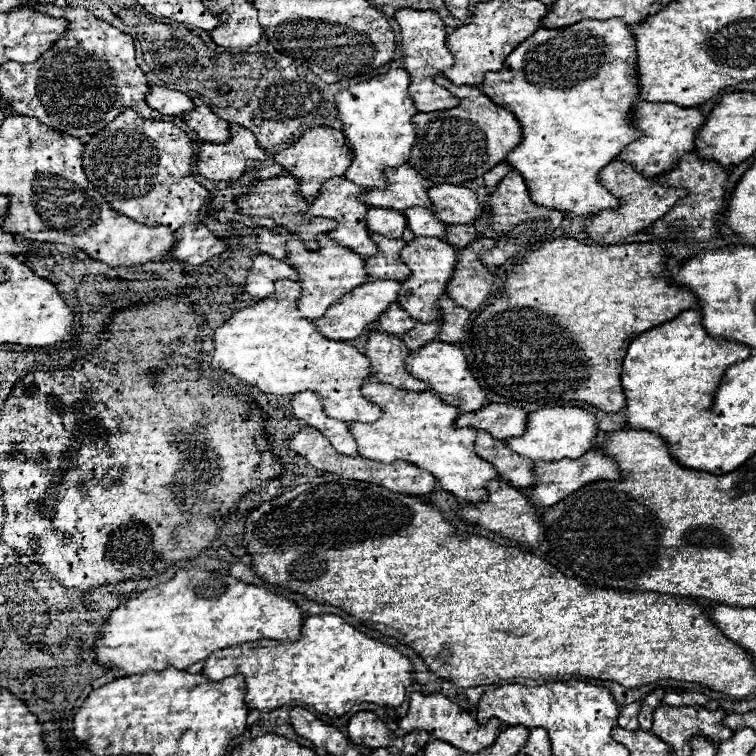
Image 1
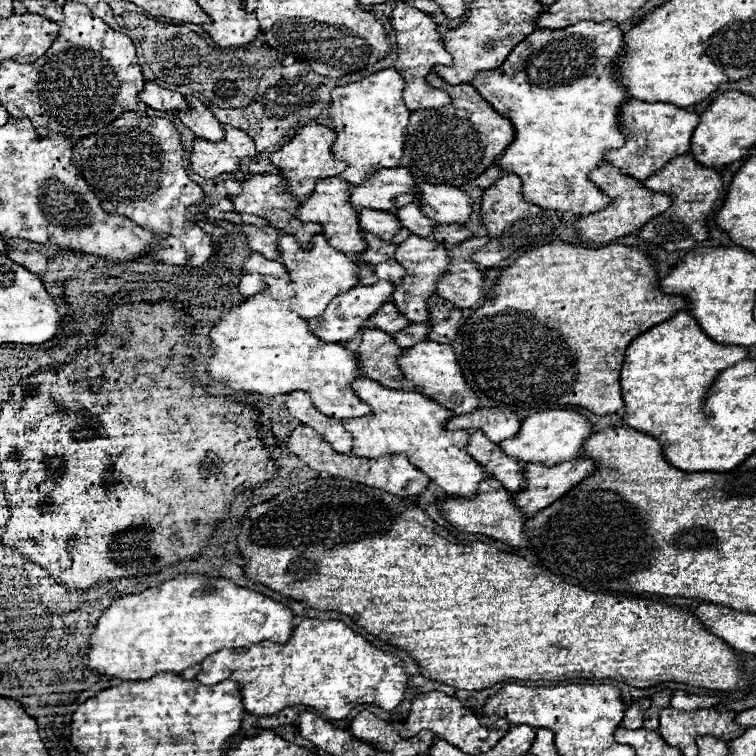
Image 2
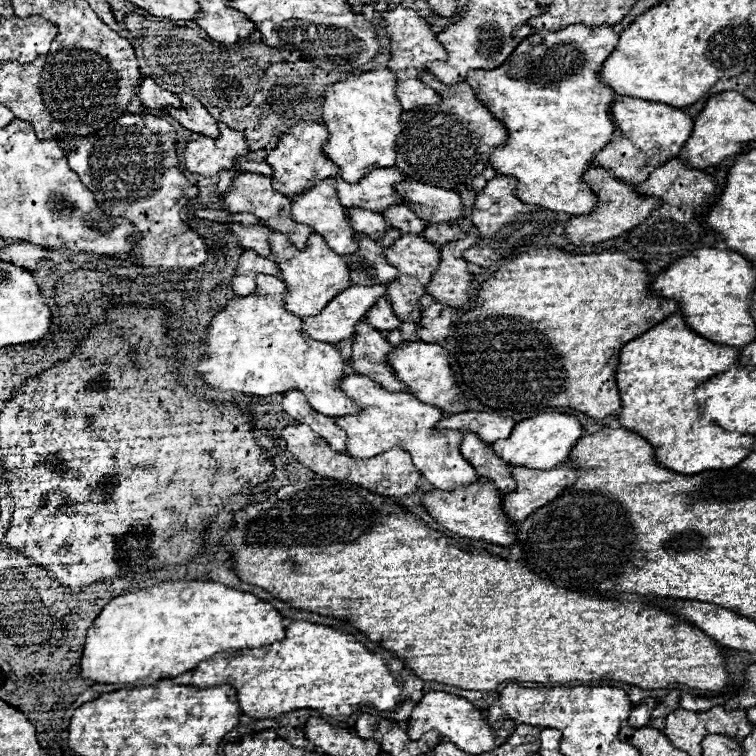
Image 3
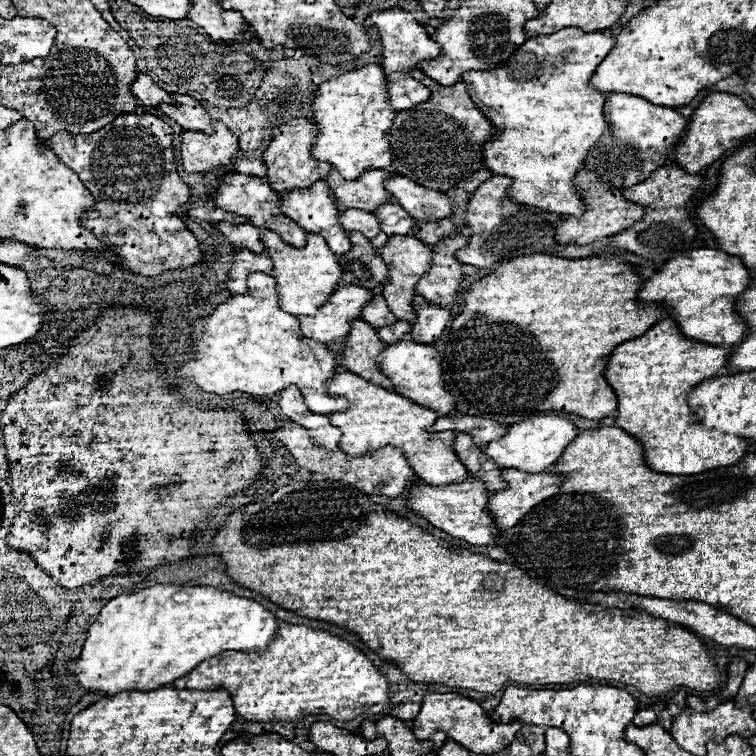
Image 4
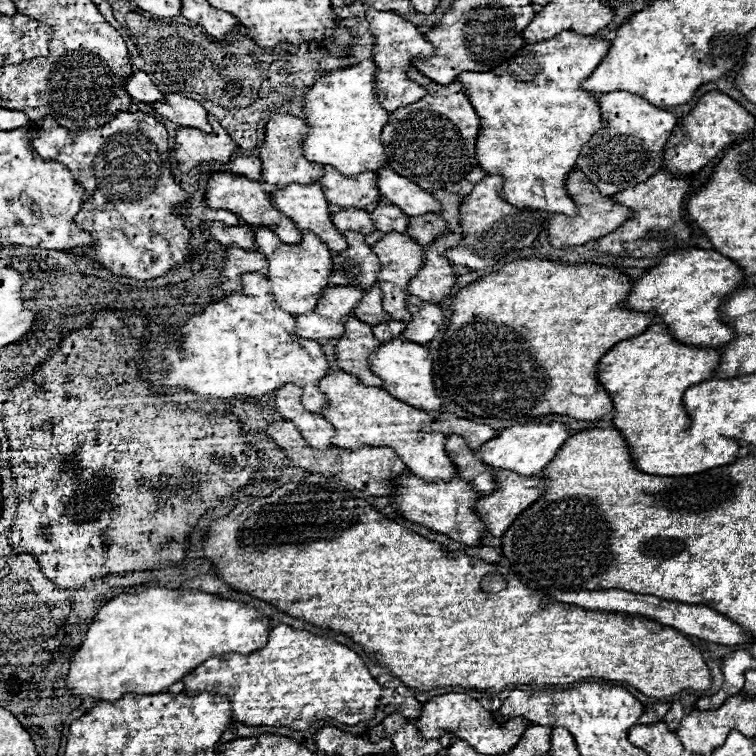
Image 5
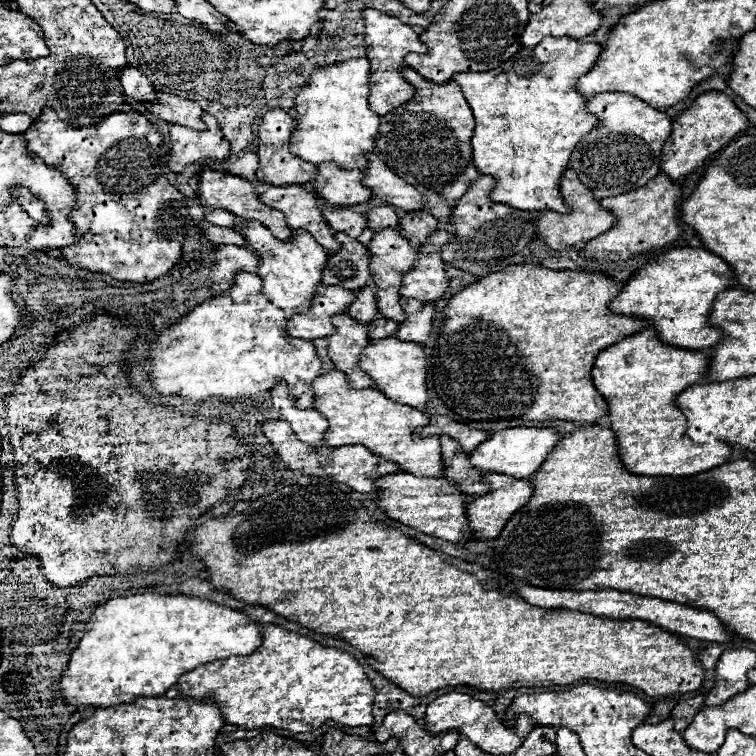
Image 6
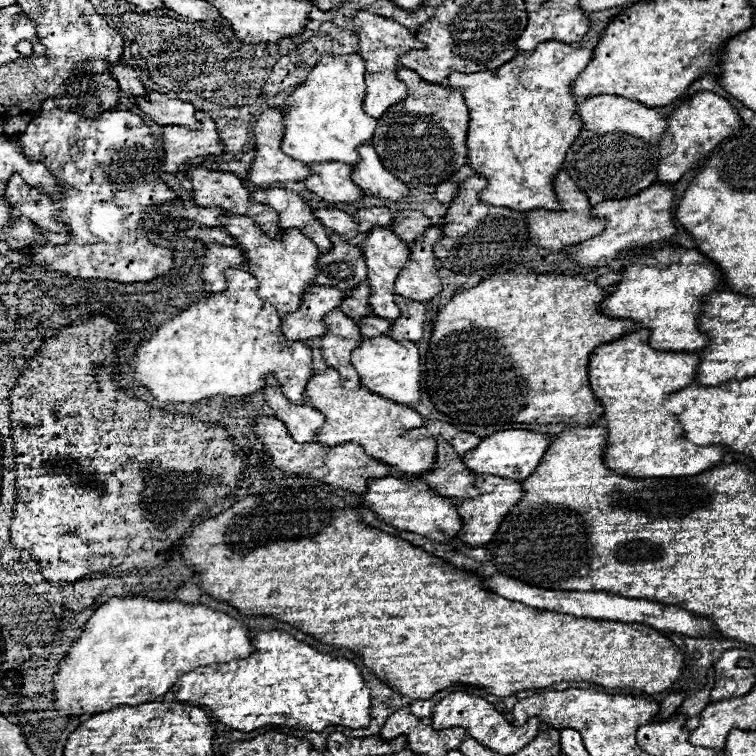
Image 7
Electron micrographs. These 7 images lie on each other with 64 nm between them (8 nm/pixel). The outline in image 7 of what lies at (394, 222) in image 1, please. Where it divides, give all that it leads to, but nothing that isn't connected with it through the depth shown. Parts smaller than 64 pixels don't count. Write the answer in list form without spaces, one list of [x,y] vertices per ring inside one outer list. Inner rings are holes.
[[[318,208],[314,210],[314,216],[332,232],[340,234],[342,238],[354,238],[356,236],[356,222],[350,214],[342,210],[328,210],[328,208]]]

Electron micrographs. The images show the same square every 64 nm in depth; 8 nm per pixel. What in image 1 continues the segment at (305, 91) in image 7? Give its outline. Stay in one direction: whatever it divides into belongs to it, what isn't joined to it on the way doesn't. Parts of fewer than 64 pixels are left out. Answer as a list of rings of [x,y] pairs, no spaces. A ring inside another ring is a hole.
[[[392,68],[336,94],[338,120],[342,122],[346,146],[352,152],[352,164],[344,174],[350,182],[362,188],[384,188],[388,184],[382,176],[384,170],[406,162],[416,140],[410,118],[418,112],[408,96],[408,84],[408,74],[402,68]]]

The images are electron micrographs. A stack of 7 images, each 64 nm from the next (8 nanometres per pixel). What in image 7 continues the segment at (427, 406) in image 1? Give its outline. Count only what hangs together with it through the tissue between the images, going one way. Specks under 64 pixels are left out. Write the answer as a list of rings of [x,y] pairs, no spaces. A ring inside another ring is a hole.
[[[336,370],[316,372],[306,384],[306,398],[310,406],[314,406],[326,416],[324,426],[316,434],[316,440],[320,444],[324,446],[338,446],[346,442],[360,444],[364,446],[368,456],[380,462],[386,462],[406,474],[422,474],[434,466],[436,442],[432,438],[422,438],[422,440],[402,438],[402,432],[424,426],[422,416],[412,408],[400,406],[382,396],[376,396],[366,388],[348,390],[340,384],[340,376]]]

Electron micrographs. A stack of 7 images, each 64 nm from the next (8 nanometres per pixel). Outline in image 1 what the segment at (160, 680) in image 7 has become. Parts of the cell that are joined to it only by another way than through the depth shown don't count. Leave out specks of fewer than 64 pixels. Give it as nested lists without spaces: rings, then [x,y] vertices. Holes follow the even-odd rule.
[[[178,570],[176,576],[156,588],[144,590],[136,598],[128,598],[118,608],[110,612],[104,620],[102,628],[98,630],[96,642],[96,662],[102,666],[118,668],[124,676],[144,674],[150,670],[164,670],[174,666],[176,670],[186,670],[188,666],[196,664],[198,660],[206,660],[212,652],[240,646],[244,642],[256,642],[262,638],[270,640],[296,640],[300,636],[304,614],[300,608],[290,602],[288,598],[274,596],[268,590],[252,584],[238,582],[232,576],[206,572],[206,570]]]

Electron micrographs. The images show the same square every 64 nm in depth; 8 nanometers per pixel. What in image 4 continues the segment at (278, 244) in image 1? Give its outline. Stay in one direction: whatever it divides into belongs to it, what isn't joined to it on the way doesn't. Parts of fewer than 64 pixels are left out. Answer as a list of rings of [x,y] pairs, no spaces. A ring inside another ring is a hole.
[[[216,224],[218,232],[224,234],[224,238],[238,246],[238,248],[248,248],[252,252],[264,252],[264,246],[260,242],[260,236],[264,234],[264,228],[256,228],[252,224]]]

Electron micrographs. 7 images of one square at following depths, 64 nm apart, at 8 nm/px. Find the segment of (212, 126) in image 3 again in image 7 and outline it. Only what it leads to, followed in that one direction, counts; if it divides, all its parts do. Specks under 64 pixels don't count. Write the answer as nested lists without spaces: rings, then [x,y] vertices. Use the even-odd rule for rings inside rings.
[[[148,92],[148,96],[134,98],[138,108],[150,116],[158,126],[188,126],[192,130],[200,128],[200,122],[194,118],[196,108],[182,100],[172,100],[162,94]]]

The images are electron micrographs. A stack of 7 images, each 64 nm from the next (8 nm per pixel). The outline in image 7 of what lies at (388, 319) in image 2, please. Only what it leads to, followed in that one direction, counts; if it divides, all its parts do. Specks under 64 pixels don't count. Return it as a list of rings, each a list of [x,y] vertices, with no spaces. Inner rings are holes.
[[[360,284],[360,288],[352,288],[352,292],[346,294],[344,304],[340,304],[340,310],[350,316],[350,318],[364,318],[370,316],[370,308],[368,308],[368,296],[370,296],[370,286],[368,284]]]

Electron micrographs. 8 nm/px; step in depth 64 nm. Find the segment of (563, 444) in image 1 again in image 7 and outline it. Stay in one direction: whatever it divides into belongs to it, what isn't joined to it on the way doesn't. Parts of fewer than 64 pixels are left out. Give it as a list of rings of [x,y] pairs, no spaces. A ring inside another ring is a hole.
[[[502,430],[502,432],[494,432],[492,436],[480,440],[480,444],[472,452],[466,452],[462,456],[462,460],[464,460],[466,468],[474,474],[524,480],[536,470],[540,458],[544,456],[546,448],[550,446],[550,440],[552,440],[552,436],[530,432],[530,430]]]

